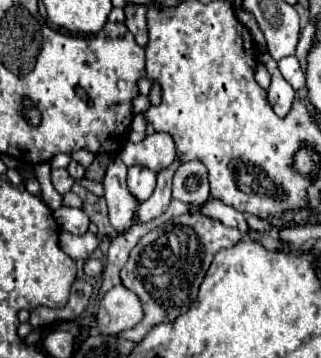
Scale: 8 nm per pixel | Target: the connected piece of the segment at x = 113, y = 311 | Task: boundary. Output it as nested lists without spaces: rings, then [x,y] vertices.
[[[113,286],[101,300],[97,312],[97,328],[103,334],[119,334],[137,326],[143,318],[143,306],[137,294],[125,286]]]

